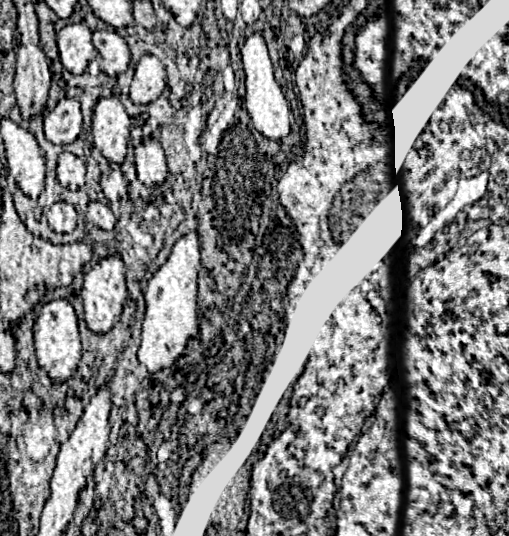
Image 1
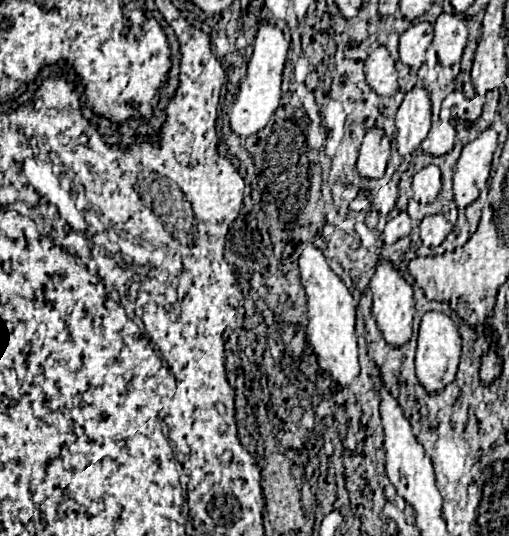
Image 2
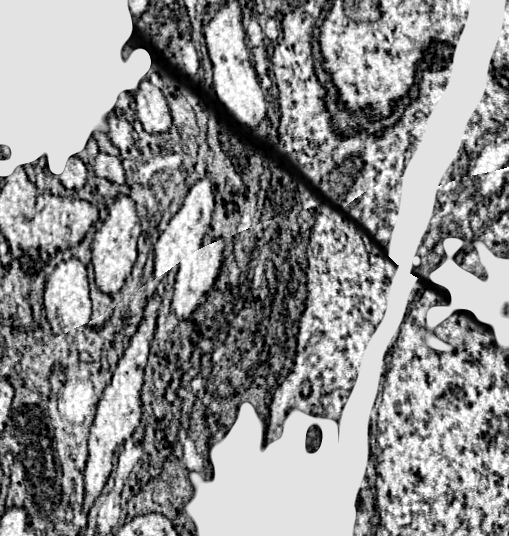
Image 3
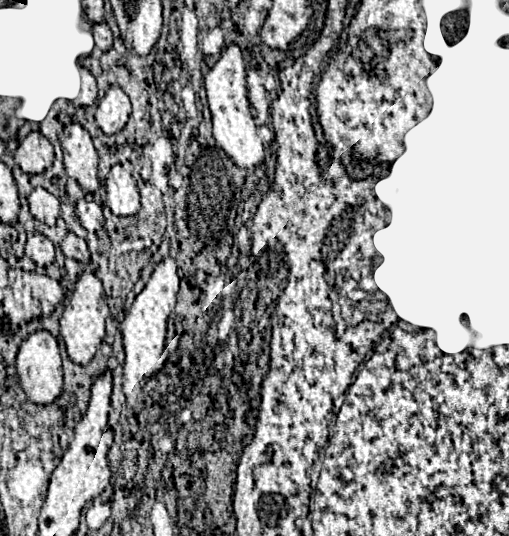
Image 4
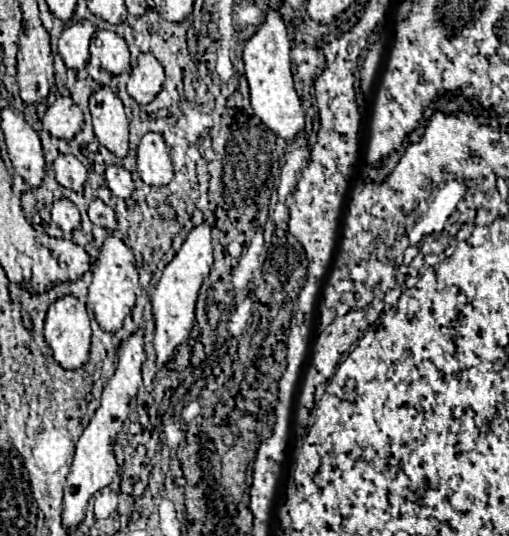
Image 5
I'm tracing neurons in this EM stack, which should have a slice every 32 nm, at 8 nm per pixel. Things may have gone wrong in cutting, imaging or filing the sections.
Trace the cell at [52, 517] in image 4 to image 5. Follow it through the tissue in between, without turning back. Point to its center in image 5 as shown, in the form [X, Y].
[94, 466]

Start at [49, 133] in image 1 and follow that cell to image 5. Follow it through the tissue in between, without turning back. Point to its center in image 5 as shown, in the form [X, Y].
[63, 120]

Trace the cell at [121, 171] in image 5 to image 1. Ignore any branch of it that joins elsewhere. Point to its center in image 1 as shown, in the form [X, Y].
[115, 185]

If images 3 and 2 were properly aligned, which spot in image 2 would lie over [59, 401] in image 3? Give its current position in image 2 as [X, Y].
[470, 457]

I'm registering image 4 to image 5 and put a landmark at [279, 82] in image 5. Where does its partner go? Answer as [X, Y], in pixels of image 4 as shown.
[237, 108]

